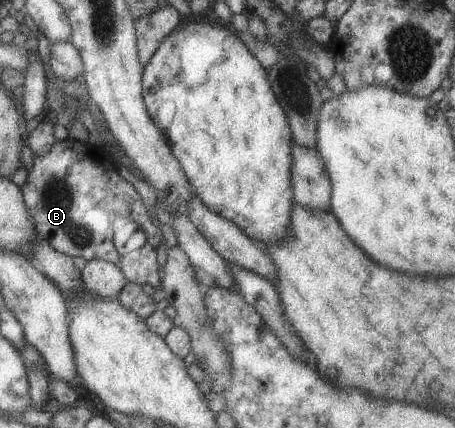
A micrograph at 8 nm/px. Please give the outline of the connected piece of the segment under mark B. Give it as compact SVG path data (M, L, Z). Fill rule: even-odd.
M65 138L57 141L47 153L35 155L32 153L32 165L27 170L25 183L21 185L20 191L23 204L31 217L34 231L49 245L54 251L63 253L68 257L82 257L86 261L104 260L115 265L123 273L128 283L135 283L141 287L151 290L151 285L155 289L159 288L159 265L157 264L157 247L163 243L163 235L159 228L151 223L147 210L138 194L138 189L133 187L118 173L119 164L109 154L107 147L94 146L87 142L76 141ZM116 217L137 223L139 229L143 230L146 242L139 251L135 251L130 256L122 256L115 251L112 243L112 224Z

